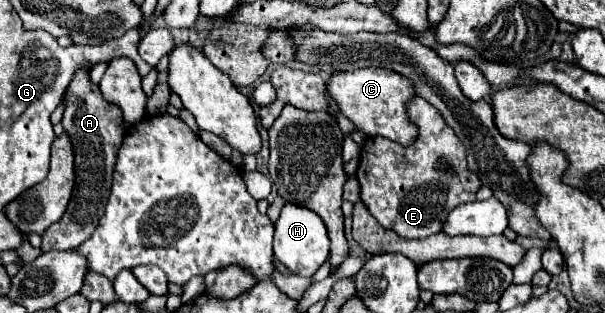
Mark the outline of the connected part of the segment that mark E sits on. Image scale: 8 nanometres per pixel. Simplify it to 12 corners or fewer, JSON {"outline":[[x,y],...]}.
{"outline":[[429,101],[417,143],[367,137],[361,201],[405,239],[439,233],[481,181]]}

